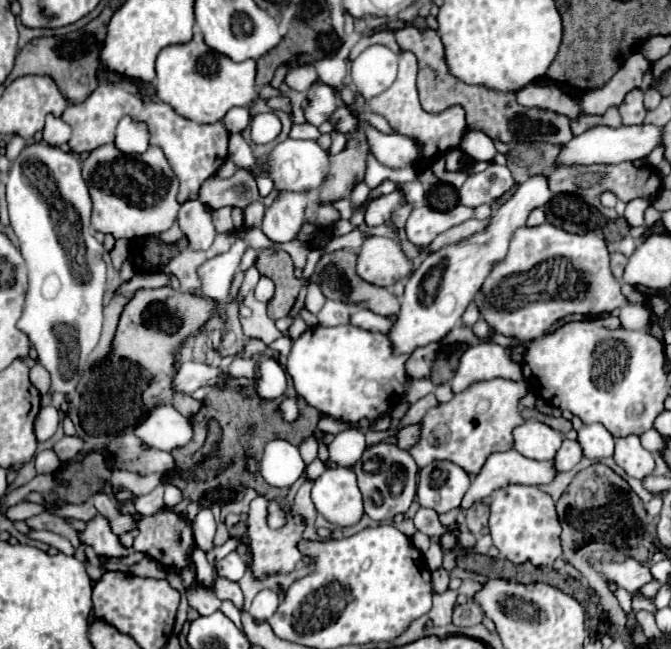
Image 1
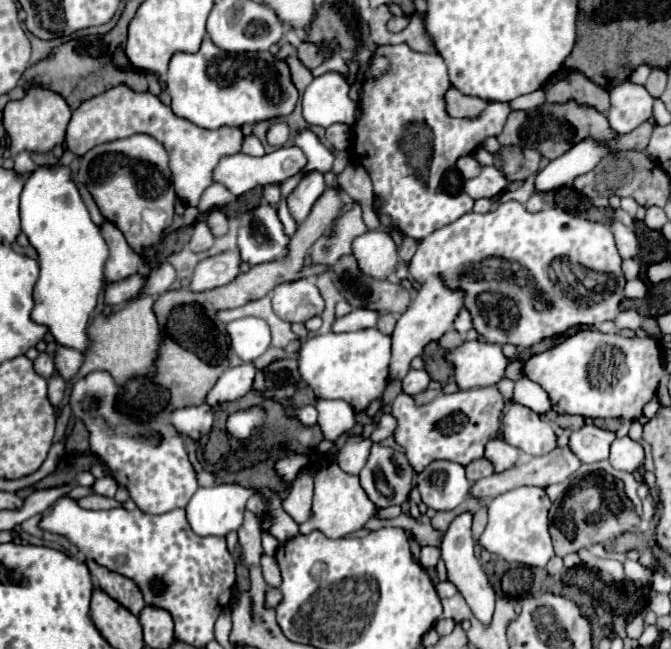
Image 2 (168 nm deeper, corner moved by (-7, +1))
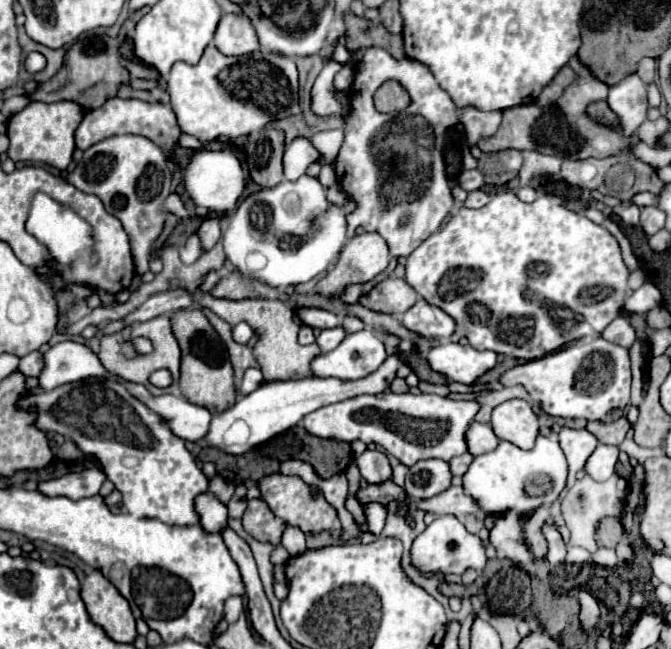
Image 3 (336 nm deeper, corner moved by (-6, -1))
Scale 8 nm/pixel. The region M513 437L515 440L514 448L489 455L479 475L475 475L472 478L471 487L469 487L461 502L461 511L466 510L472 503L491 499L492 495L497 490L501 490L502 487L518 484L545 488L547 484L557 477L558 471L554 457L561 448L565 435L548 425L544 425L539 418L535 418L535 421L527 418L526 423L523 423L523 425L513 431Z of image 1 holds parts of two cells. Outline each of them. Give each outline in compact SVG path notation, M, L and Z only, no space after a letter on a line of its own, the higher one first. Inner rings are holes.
M539 418L526 423L513 431L515 440L514 449L528 459L534 461L554 460L557 451L561 448L565 435L540 422Z
M514 448L509 449L509 451L493 453L493 455L489 455L479 475L475 475L475 477L472 478L471 487L469 487L467 493L465 493L460 509L464 511L470 507L472 503L487 501L492 498L492 495L494 495L497 490L501 490L502 487L508 487L512 484L545 488L557 475L558 471L554 460L534 461L521 455L521 453Z

